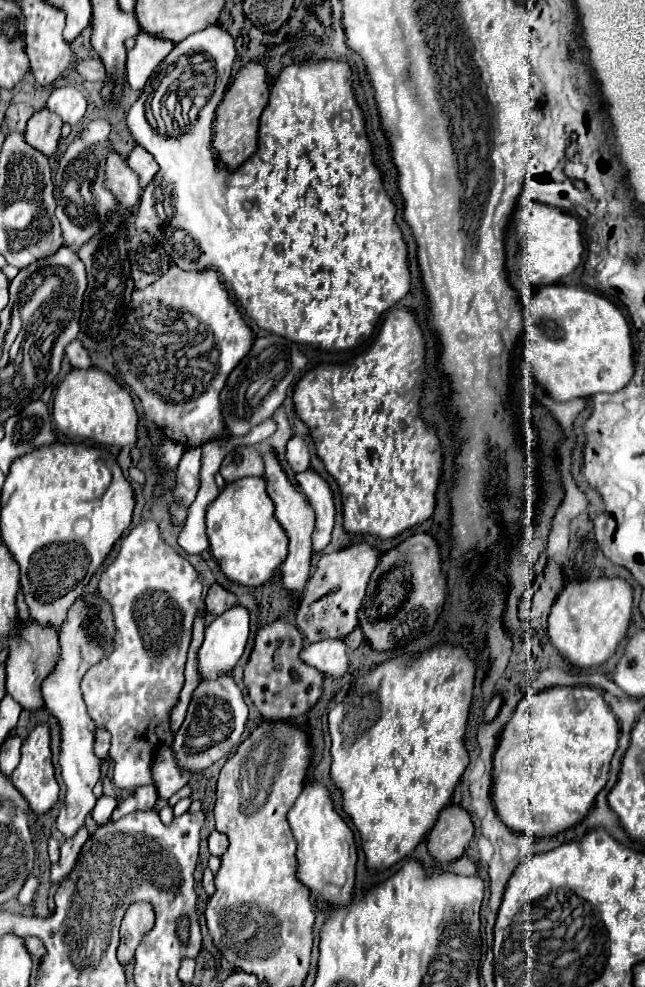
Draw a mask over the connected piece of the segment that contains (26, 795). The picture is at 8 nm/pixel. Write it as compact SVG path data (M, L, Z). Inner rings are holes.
M37 725L29 737L23 741L23 749L21 749L21 763L17 765L17 769L11 773L11 783L15 785L15 789L23 795L23 799L29 803L31 811L35 815L45 815L57 801L59 795L59 785L55 781L55 769L53 769L53 761L51 761L51 749L49 749L49 727L47 725Z

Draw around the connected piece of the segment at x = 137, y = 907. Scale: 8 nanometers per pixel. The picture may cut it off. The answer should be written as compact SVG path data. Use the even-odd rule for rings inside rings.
M135 903L127 909L121 923L121 945L117 955L123 965L127 965L133 959L137 945L153 929L153 925L155 925L155 913L151 905Z

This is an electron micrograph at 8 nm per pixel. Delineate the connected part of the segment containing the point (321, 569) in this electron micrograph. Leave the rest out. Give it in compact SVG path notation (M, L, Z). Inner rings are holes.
M367 543L347 547L345 557L323 555L319 559L297 609L297 625L301 625L301 633L307 637L307 641L345 639L357 627L357 611L361 607L369 575L377 567L377 561L379 553Z

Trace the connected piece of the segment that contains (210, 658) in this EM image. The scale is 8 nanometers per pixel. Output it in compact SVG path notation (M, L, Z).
M235 605L233 609L217 615L215 621L205 629L205 639L203 639L203 645L199 647L199 653L197 653L199 677L207 681L207 679L217 679L219 675L231 673L243 655L247 637L249 637L249 611L245 607Z

